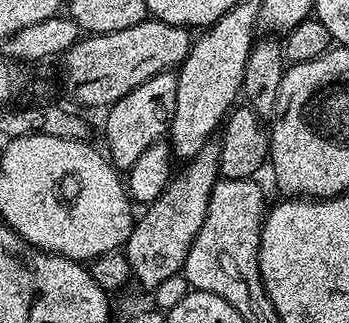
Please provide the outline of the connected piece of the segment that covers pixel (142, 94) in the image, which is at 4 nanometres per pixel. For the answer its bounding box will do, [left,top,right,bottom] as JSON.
[105,71,177,170]

